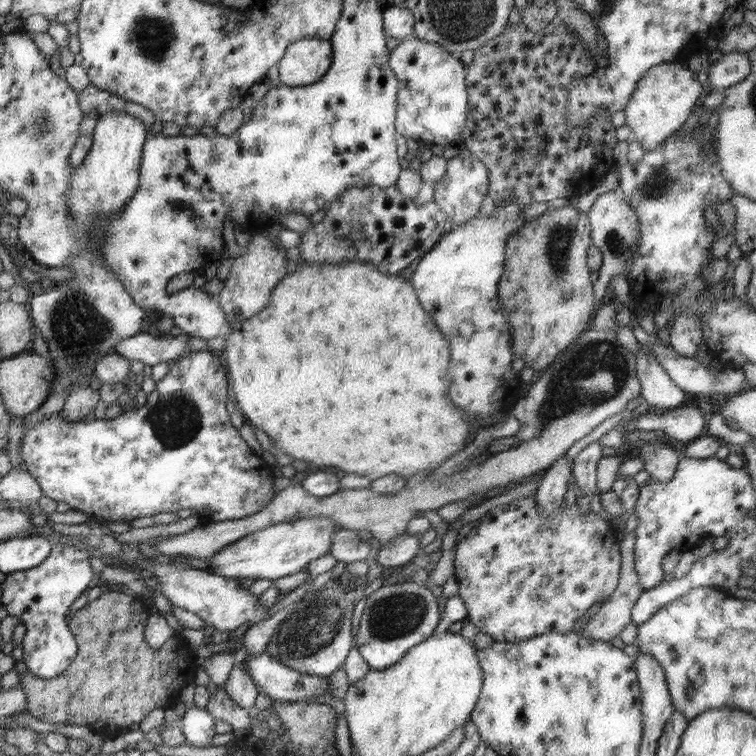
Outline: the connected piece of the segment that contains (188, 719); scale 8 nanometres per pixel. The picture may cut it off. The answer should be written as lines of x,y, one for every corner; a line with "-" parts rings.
204,708
186,709
179,725
185,733
185,742
194,747
206,747
216,737
215,718

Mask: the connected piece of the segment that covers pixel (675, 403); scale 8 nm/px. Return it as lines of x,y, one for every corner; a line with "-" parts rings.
640,345
636,368
641,380
640,398
647,411
662,412
684,405
686,393
668,376
662,364
648,354
648,346

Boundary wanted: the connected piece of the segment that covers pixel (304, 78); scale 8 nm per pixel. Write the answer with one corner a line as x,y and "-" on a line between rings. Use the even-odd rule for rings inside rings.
304,38
293,43
278,66
280,84
309,86
321,81
333,66
333,46
329,41

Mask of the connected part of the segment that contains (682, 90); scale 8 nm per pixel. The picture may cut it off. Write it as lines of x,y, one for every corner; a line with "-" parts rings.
665,63
654,66
640,81
637,90
630,97
629,105
624,110
626,127
634,133
634,138
645,151
656,150
669,137
685,124
692,108
696,106
702,84
684,63

